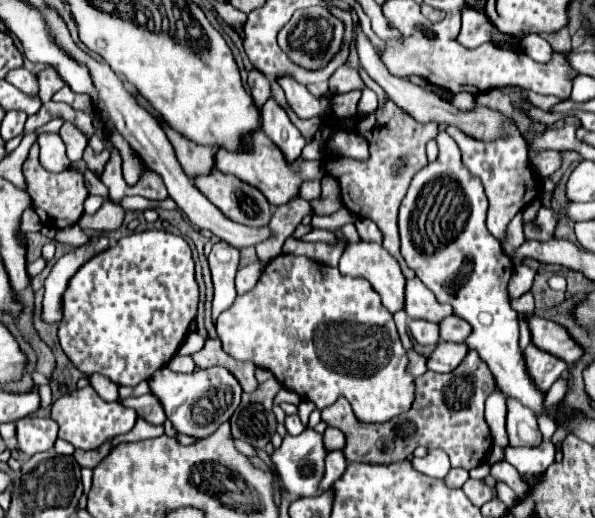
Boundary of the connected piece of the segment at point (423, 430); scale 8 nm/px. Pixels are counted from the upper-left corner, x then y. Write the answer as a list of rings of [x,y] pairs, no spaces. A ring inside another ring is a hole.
[[[469,350],[463,364],[455,372],[435,374],[427,370],[415,380],[417,396],[415,404],[403,416],[389,420],[387,424],[359,422],[345,398],[339,398],[331,408],[321,410],[321,420],[327,426],[339,428],[345,434],[343,454],[349,462],[399,462],[413,456],[415,446],[439,448],[449,454],[453,468],[471,470],[487,460],[491,448],[491,432],[485,422],[483,410],[487,396],[497,388],[487,364],[475,350]]]

